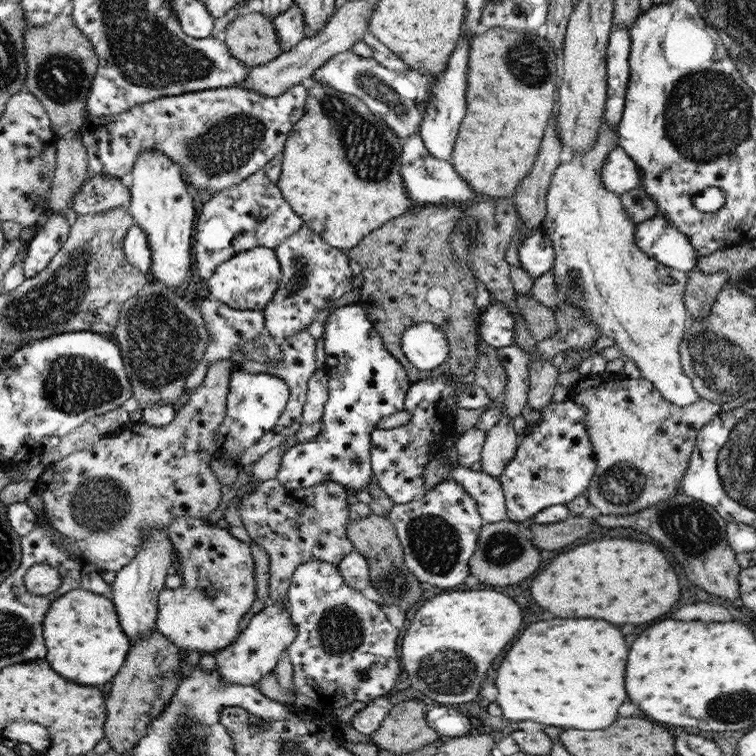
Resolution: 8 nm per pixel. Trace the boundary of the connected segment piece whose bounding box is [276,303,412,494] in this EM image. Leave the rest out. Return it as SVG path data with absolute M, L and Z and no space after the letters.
M358 303L330 310L330 315L324 323L324 339L326 362L323 370L328 376L328 399L324 403L322 428L315 440L307 444L295 444L284 452L276 482L288 489L302 489L324 481L336 481L352 494L366 492L370 480L374 480L369 435L377 428L382 418L404 410L406 392L412 382L406 377L402 364L386 350L381 336L366 314L366 309Z

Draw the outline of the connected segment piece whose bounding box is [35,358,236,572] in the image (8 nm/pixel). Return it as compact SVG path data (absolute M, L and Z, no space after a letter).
M232 358L210 365L202 383L191 391L188 401L170 424L156 427L143 421L132 423L117 435L102 435L91 448L51 463L54 477L44 482L46 488L35 487L35 493L44 502L47 524L70 537L87 562L94 563L103 572L118 572L136 558L142 543L146 542L146 529L168 530L173 520L180 516L206 518L214 512L222 500L222 490L210 469L210 460L219 454L216 430L227 418L228 380L235 368L236 362Z

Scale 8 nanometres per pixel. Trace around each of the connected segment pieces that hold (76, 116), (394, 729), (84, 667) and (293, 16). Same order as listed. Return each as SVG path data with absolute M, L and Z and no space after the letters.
M66 14L58 15L52 23L46 25L30 25L26 31L25 56L28 60L28 78L25 82L25 91L33 93L41 101L53 120L53 128L58 131L60 138L65 138L74 131L80 130L84 126L88 115L88 98L93 79L96 78L97 68L100 66L100 58L92 41L77 27L73 17Z
M418 699L396 704L378 730L371 734L373 744L394 754L406 754L435 744L440 735L427 724L428 710Z
M77 589L62 595L62 600L45 615L46 644L50 644L50 656L46 656L46 660L68 680L100 686L110 682L122 668L130 652L130 640L120 628L117 607L112 602L109 595Z
M293 2L284 14L274 18L273 24L276 26L278 37L281 38L282 49L285 52L290 52L305 38L305 13L296 2Z

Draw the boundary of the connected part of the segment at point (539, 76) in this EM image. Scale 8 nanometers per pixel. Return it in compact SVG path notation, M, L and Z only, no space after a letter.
M506 28L482 29L472 37L468 50L468 80L466 80L466 118L462 120L451 164L481 197L513 198L519 185L535 164L542 136L550 114L554 114L555 97L563 54L556 54L550 40L540 33L518 32Z

